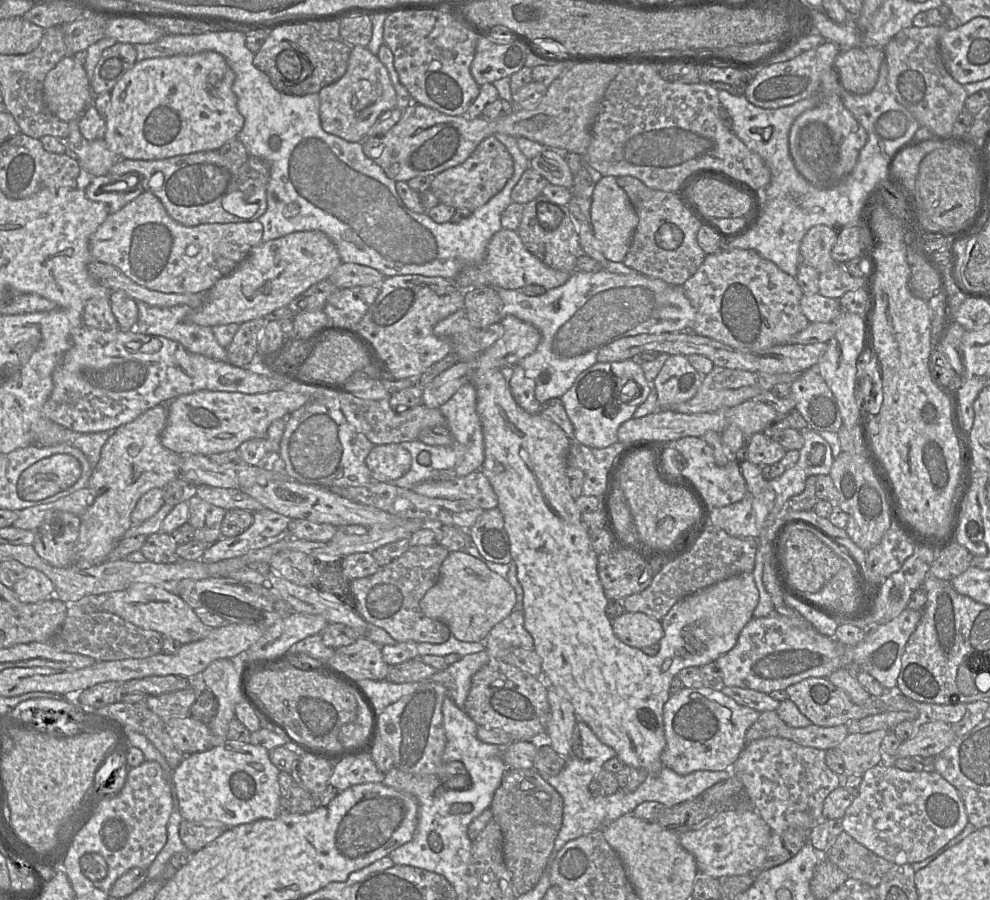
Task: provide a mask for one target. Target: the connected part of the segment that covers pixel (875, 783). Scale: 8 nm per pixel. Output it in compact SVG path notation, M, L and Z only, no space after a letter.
M887 760L863 774L859 794L842 818L843 831L877 856L899 865L932 856L967 823L959 792L941 775L935 771L903 771Z

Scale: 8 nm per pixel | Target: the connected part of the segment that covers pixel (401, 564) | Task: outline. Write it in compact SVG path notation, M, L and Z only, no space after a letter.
M435 543L412 546L373 575L351 581L355 610L370 624L384 629L396 642L413 641L441 644L449 639L449 627L427 617L420 609L420 600L437 582L440 568L449 551Z

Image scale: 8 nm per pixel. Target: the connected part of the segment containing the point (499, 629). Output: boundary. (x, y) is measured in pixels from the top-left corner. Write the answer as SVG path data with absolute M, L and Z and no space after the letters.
M512 611L497 623L485 641L485 651L489 659L501 660L515 648L534 649L534 641L524 627L523 611Z

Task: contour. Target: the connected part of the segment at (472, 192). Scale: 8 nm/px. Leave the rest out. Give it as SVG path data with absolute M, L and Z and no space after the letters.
M489 136L480 142L462 164L433 176L430 188L439 203L451 206L455 210L467 208L472 212L499 193L513 172L513 159L506 147L495 136Z

